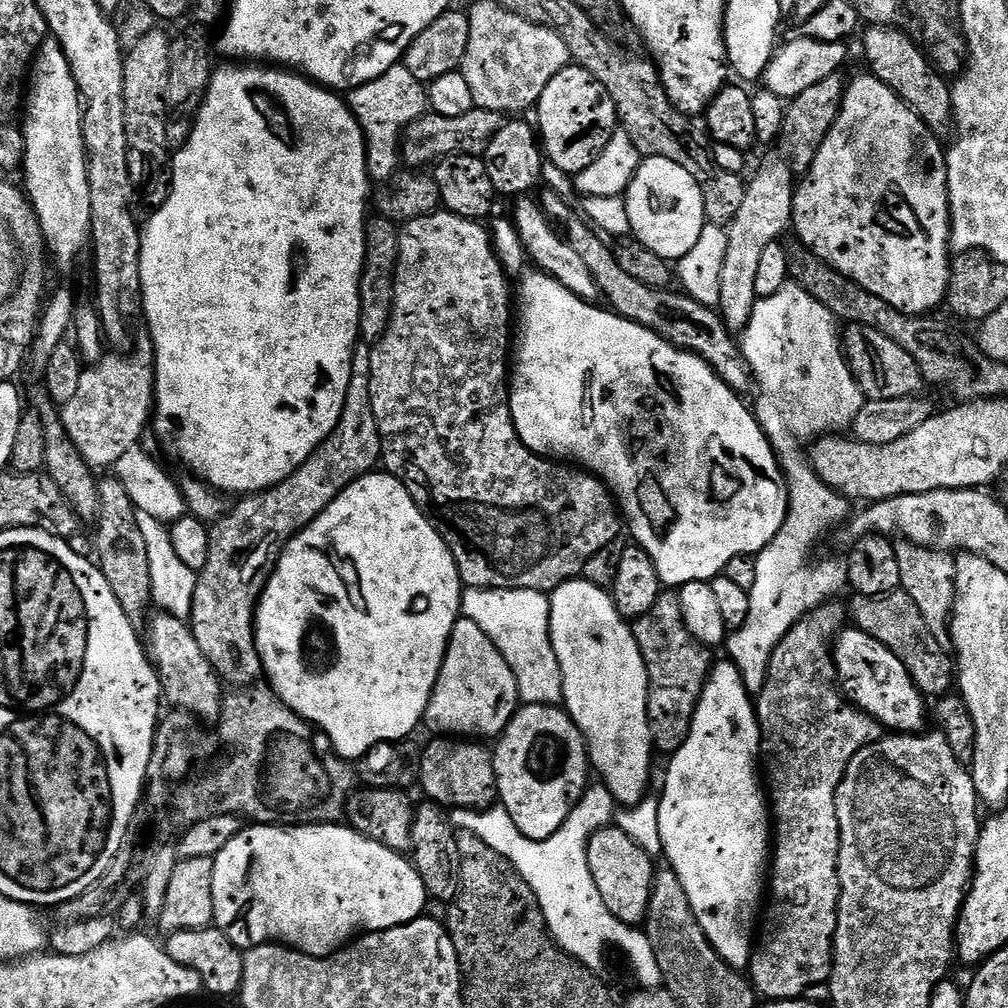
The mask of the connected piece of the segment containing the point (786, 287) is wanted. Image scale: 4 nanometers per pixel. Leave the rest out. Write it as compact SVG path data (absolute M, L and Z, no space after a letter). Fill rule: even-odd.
M791 282L784 284L782 290L778 290L778 294L770 294L769 296L762 296L757 299L754 310L748 319L748 325L744 327L742 333L742 351L746 362L752 367L752 375L755 383L758 385L758 392L760 388L761 396L757 398L756 404L754 403L754 411L756 413L756 420L762 426L762 430L766 434L768 441L772 443L772 449L776 451L776 459L780 461L780 470L784 473L784 483L788 486L788 513L782 522L782 528L778 530L778 534L765 548L756 553L754 559L756 561L756 573L754 574L754 586L752 591L748 593L750 598L750 614L746 618L746 622L738 630L733 631L726 640L727 659L732 661L732 664L742 674L742 682L748 688L749 693L758 694L762 690L762 686L768 677L768 663L778 642L782 642L782 638L786 638L786 634L794 627L794 625L803 620L808 613L814 611L819 604L829 601L835 592L845 591L848 588L848 570L843 563L840 564L836 560L824 560L821 564L812 564L812 551L816 548L816 543L831 530L835 524L840 524L849 515L848 507L849 501L841 496L830 486L826 486L826 482L822 482L822 478L818 478L818 474L812 468L809 457L806 455L806 445L813 441L815 438L826 436L829 434L840 434L845 430L851 429L852 420L858 414L858 410L862 410L865 398L862 390L858 386L858 382L853 378L852 372L848 368L848 361L842 351L842 336L838 331L838 321L832 315L830 310L826 310L826 306L822 306L822 302L818 302L814 298L810 298L810 294L806 294L806 290L802 290L796 284Z

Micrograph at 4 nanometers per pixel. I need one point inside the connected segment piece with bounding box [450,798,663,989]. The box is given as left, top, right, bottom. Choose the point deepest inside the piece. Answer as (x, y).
(557, 869)

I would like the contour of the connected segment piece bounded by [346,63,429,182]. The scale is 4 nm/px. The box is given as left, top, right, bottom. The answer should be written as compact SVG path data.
M399 63L395 64L390 70L386 70L386 74L382 74L362 86L351 89L347 93L346 99L348 107L356 115L356 121L364 135L364 146L368 151L369 177L376 182L389 180L391 176L396 175L402 164L400 158L400 137L404 129L409 124L414 123L419 116L425 115L429 111L428 94L425 85L420 84L418 78L414 78L414 74L410 74L410 70L404 68L403 63Z

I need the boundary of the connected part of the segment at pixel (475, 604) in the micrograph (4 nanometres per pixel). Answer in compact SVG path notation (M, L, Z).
M464 588L460 611L485 631L509 663L524 704L556 706L563 701L562 670L550 642L550 599L545 593L525 588Z

